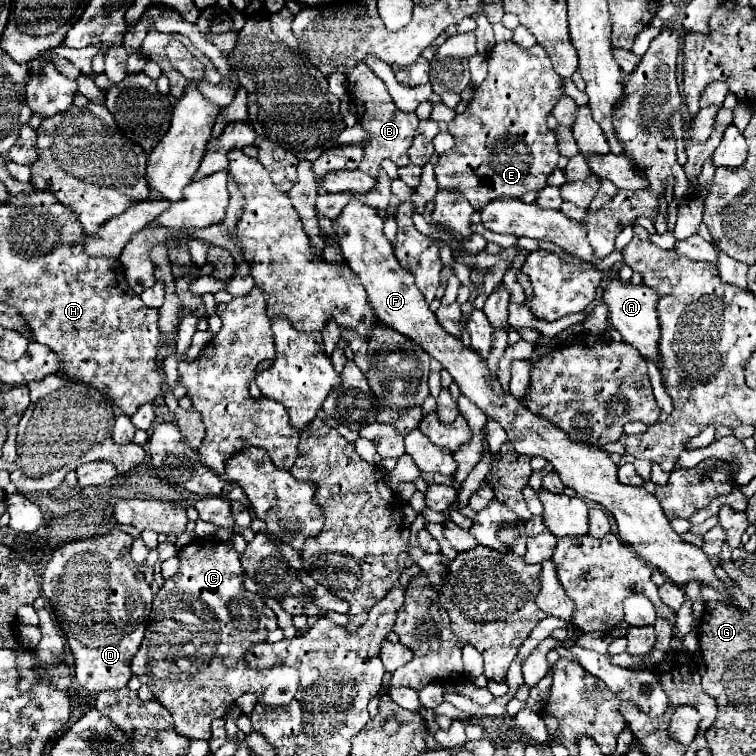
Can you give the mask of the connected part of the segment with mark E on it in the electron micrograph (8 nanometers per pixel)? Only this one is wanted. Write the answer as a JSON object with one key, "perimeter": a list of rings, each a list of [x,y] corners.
{"perimeter":[[[513,41],[497,43],[489,53],[487,79],[475,87],[467,109],[449,121],[449,133],[455,137],[455,147],[441,155],[435,165],[439,189],[455,191],[455,195],[465,197],[479,211],[497,197],[519,199],[529,191],[547,187],[547,177],[555,171],[559,161],[559,147],[555,133],[547,127],[545,119],[561,95],[561,81],[563,79],[551,67],[551,59],[547,59],[547,51],[543,51],[543,47],[533,45],[523,49]]]}

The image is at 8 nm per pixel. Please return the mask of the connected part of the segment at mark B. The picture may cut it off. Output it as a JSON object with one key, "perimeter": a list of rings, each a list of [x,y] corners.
{"perimeter":[[[357,63],[355,69],[351,69],[347,73],[347,81],[349,81],[349,91],[351,91],[355,115],[357,115],[357,125],[369,135],[369,139],[361,141],[363,161],[359,163],[359,169],[371,177],[377,177],[379,165],[383,159],[391,159],[397,167],[409,165],[411,161],[409,161],[407,151],[411,147],[411,139],[413,139],[417,125],[419,125],[417,115],[399,111],[387,91],[385,83],[365,63]]]}

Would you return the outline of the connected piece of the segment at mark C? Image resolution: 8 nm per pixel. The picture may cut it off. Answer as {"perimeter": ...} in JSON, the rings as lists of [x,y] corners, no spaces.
{"perimeter":[[[193,541],[193,543],[189,543],[187,547],[183,547],[183,549],[179,551],[179,561],[181,561],[181,565],[179,565],[177,575],[175,575],[175,577],[169,577],[169,579],[163,583],[163,587],[159,589],[159,593],[155,595],[155,599],[153,599],[149,625],[147,625],[143,643],[141,643],[139,651],[137,651],[135,657],[133,657],[131,671],[133,671],[145,685],[149,685],[151,691],[153,691],[153,695],[155,695],[155,699],[161,701],[161,705],[169,709],[169,713],[173,715],[175,731],[177,731],[177,733],[185,735],[187,739],[207,739],[207,741],[209,741],[209,735],[211,735],[211,721],[213,721],[213,719],[219,719],[219,717],[225,717],[227,709],[229,709],[231,705],[235,705],[235,701],[237,701],[239,695],[243,695],[245,691],[251,691],[251,693],[255,693],[255,695],[259,697],[259,701],[265,703],[265,705],[285,705],[285,703],[289,703],[289,701],[295,697],[295,691],[297,691],[297,685],[299,685],[299,673],[297,673],[293,667],[284,665],[260,671],[247,669],[247,665],[243,665],[243,653],[245,653],[253,643],[265,641],[267,635],[269,635],[269,631],[277,629],[277,617],[275,617],[275,613],[263,603],[261,597],[257,597],[255,593],[249,593],[249,591],[243,587],[243,581],[241,581],[241,577],[243,577],[243,567],[241,567],[241,563],[239,563],[239,555],[237,555],[237,551],[235,551],[227,541]]]}

